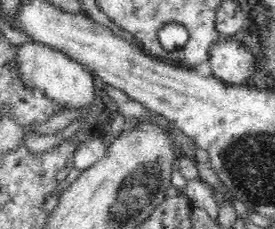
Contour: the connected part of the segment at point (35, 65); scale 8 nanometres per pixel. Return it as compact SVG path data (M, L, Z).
M26 42L16 47L16 53L17 68L24 85L42 90L49 99L70 110L89 108L94 102L93 74L62 51L40 43Z

